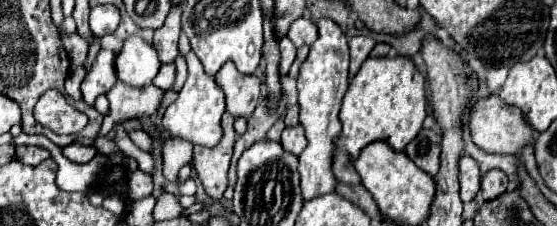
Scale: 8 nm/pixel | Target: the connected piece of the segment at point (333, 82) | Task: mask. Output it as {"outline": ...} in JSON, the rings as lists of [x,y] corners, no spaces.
{"outline":[[[319,19],[317,21],[319,37],[311,45],[309,57],[299,69],[297,87],[299,87],[299,121],[305,129],[307,147],[299,155],[299,175],[301,175],[301,193],[303,201],[309,201],[313,197],[333,193],[337,179],[331,171],[331,157],[335,151],[335,137],[341,133],[341,121],[339,121],[339,109],[343,95],[349,85],[347,67],[349,67],[349,49],[347,49],[347,37],[343,35],[341,27],[331,19]]]}

